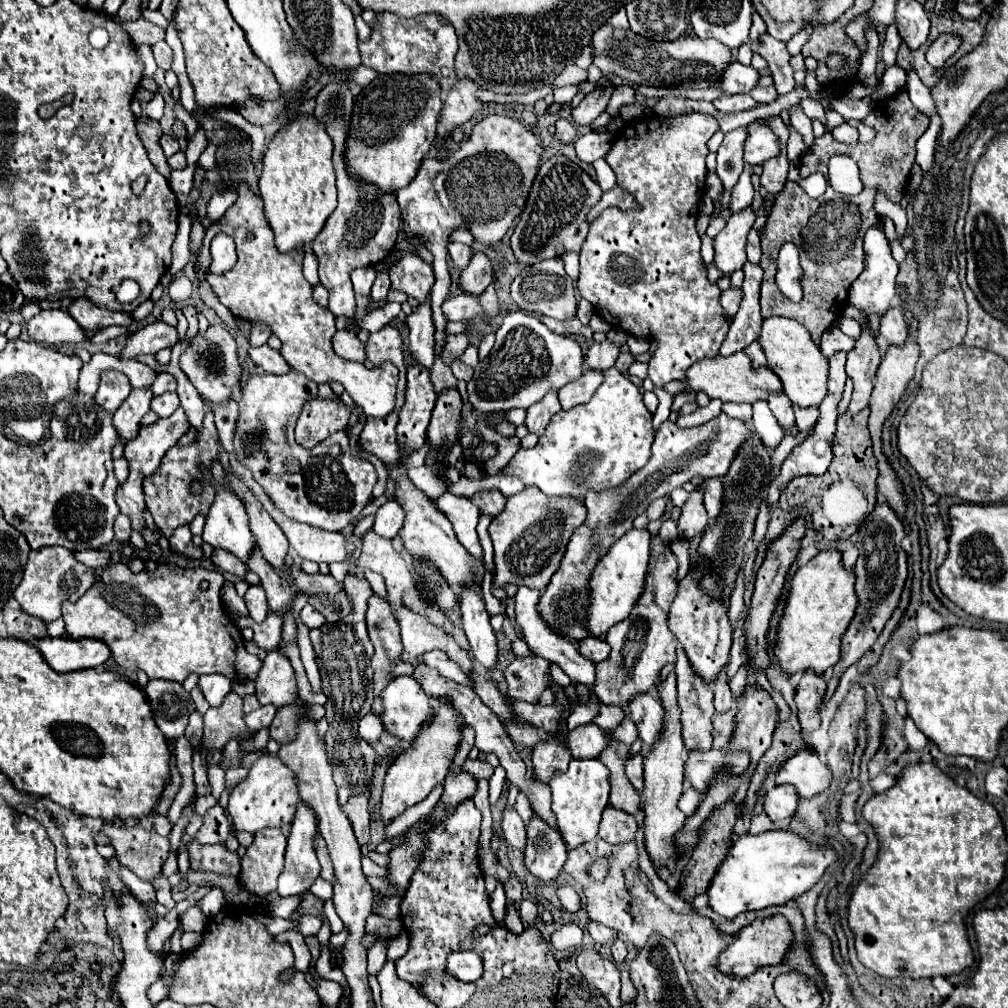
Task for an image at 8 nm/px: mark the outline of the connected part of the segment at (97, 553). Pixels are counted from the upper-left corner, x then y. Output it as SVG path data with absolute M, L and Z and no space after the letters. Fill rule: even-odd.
M84 550L76 552L76 560L90 568L106 568L108 566L108 554L104 550Z

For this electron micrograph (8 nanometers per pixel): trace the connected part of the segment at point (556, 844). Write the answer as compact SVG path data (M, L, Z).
M538 816L532 818L526 844L526 868L544 882L554 882L564 868L568 848L560 840L558 832L552 830Z

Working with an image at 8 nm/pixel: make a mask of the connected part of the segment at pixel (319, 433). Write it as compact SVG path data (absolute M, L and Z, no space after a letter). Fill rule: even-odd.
M340 396L336 398L314 398L304 404L296 422L296 442L304 448L314 448L326 436L344 430L350 422L352 408L346 406Z

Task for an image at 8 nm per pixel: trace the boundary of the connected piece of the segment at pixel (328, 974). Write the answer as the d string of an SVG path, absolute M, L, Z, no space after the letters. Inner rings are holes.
M327 948L321 950L320 956L315 962L315 968L322 978L348 987L346 978L340 968L334 968L331 965L330 951Z

